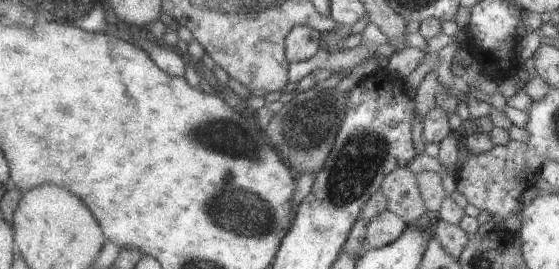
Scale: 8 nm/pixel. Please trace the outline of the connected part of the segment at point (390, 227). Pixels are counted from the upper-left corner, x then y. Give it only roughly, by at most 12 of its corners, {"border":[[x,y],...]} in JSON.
{"border":[[385,209],[366,224],[365,247],[393,242],[406,224]]}

